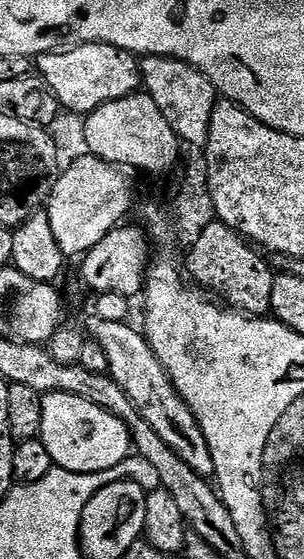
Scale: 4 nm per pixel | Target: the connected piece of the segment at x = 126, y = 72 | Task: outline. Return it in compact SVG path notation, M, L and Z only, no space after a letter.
M77 44L75 48L67 48L57 52L46 52L36 60L37 75L43 76L52 86L52 94L56 94L59 105L70 112L89 114L108 102L116 102L125 96L135 95L143 87L144 81L140 71L139 57L132 52L125 52L111 44Z

